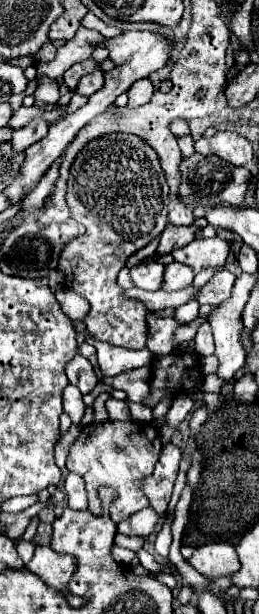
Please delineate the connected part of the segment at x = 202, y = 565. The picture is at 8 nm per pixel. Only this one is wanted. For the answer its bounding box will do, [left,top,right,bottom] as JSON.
[188,542,240,578]

